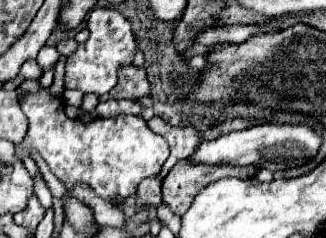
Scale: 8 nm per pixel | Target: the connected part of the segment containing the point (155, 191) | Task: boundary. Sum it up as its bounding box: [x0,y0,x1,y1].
[137,175,161,207]

